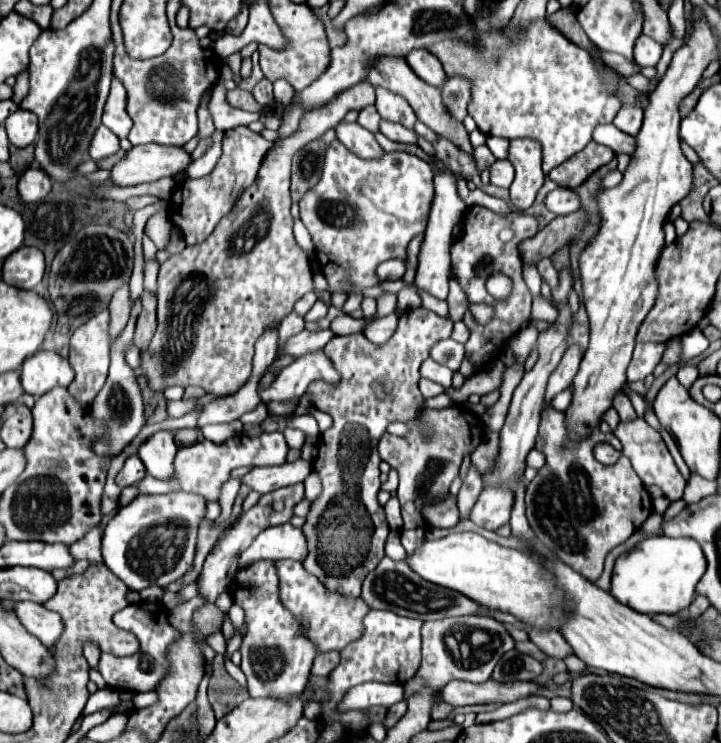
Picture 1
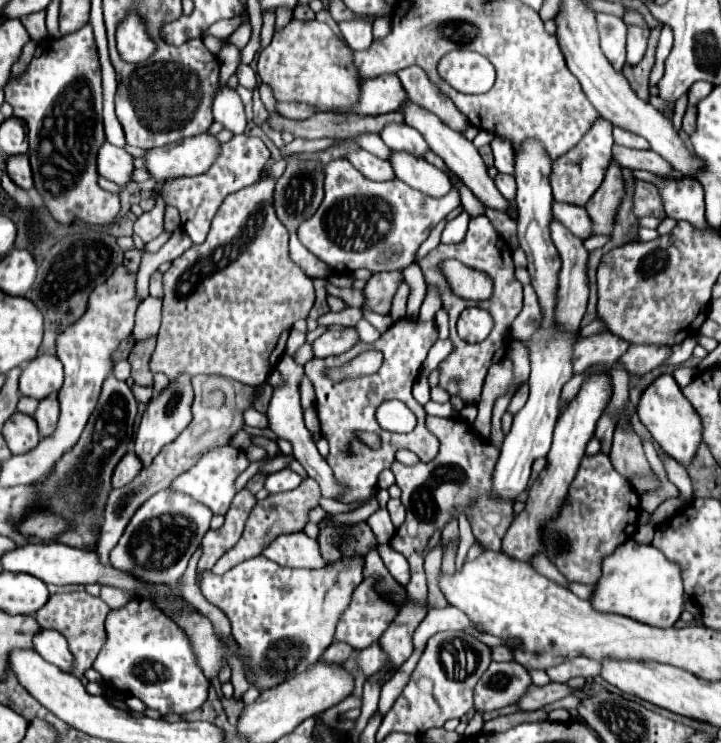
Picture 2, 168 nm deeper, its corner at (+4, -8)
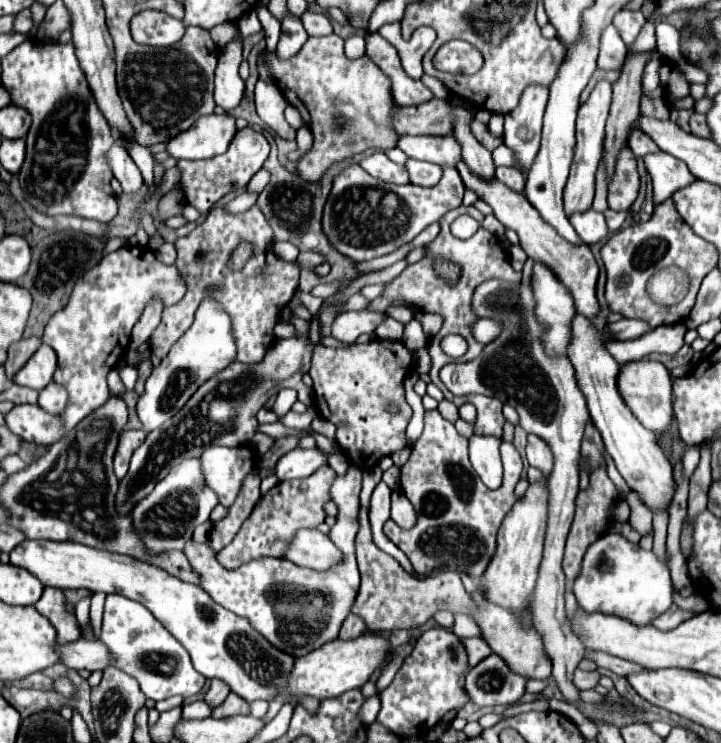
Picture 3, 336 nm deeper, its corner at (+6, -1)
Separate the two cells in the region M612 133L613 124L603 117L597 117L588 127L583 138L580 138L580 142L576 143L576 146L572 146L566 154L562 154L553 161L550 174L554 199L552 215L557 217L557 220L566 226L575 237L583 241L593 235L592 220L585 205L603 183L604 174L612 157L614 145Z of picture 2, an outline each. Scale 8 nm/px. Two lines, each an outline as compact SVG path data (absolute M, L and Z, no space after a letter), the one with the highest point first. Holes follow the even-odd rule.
M597 117L583 138L580 138L580 142L553 161L550 184L554 201L581 207L587 205L603 183L604 174L609 167L614 145L612 133L613 124L603 117Z
M554 201L552 215L580 240L588 240L593 235L592 220L585 207Z

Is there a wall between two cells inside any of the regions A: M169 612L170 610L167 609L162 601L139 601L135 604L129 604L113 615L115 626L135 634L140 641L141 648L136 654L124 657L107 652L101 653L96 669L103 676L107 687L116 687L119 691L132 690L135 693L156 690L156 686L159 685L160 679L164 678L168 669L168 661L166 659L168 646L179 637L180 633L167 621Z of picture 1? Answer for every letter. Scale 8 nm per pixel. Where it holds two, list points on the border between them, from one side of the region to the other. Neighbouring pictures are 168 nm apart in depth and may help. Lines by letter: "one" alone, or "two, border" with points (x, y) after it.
A: one

